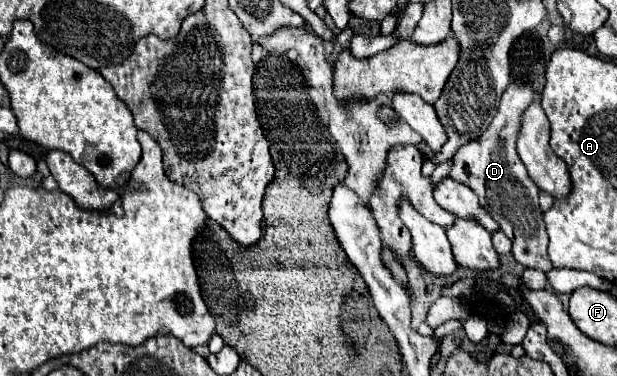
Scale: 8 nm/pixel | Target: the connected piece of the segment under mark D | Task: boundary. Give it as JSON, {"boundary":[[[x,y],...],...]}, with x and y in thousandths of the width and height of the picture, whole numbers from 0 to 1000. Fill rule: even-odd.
{"boundary":[[[825,223],[818,239],[806,303],[796,335],[780,356],[776,372],[757,378],[731,420],[728,473],[760,495],[773,521],[780,548],[809,590],[812,617],[831,644],[831,681],[851,713],[870,713],[880,723],[893,718],[893,691],[887,681],[887,617],[880,590],[880,559],[874,553],[874,500],[864,489],[851,441],[835,399],[835,378],[844,346],[844,298],[864,271],[867,245],[854,223]],[[864,553],[864,585],[861,585]]]}

